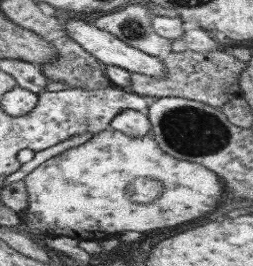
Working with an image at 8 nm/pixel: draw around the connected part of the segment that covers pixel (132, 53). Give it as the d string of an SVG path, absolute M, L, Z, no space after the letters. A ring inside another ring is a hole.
M70 20L63 22L63 31L83 50L93 55L101 64L118 66L127 72L136 72L147 76L164 74L162 61L140 50L127 46L112 34L99 30L92 25Z

